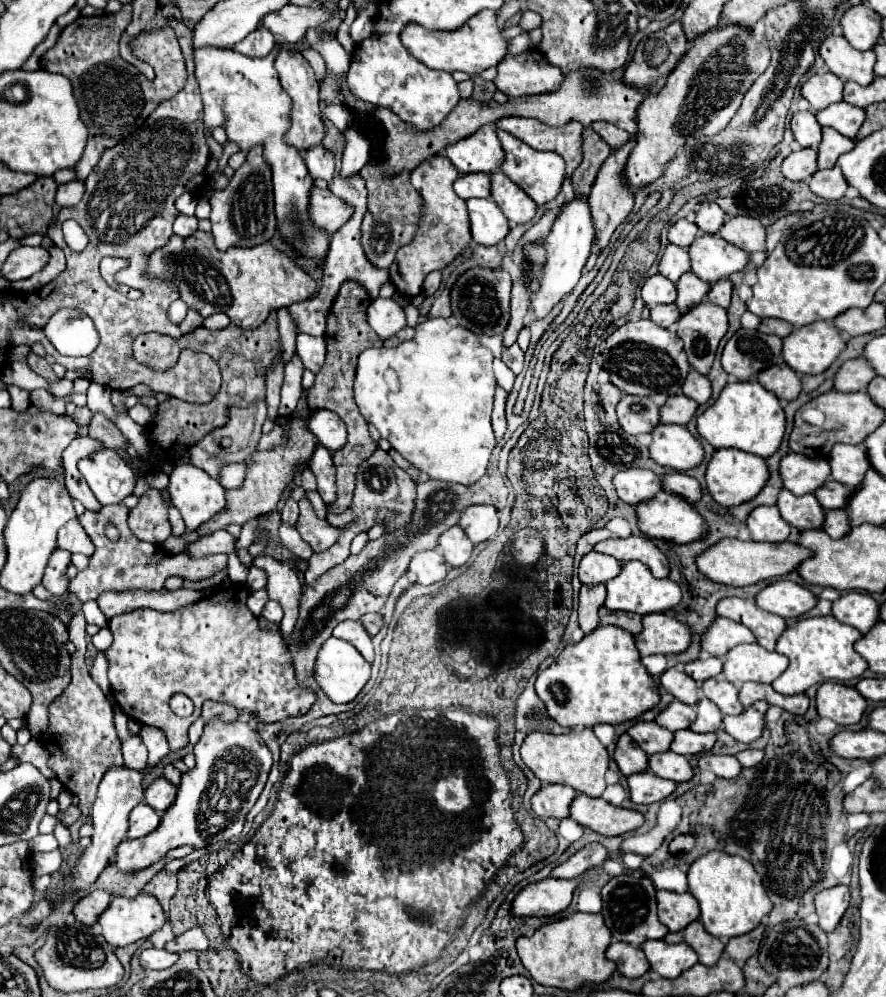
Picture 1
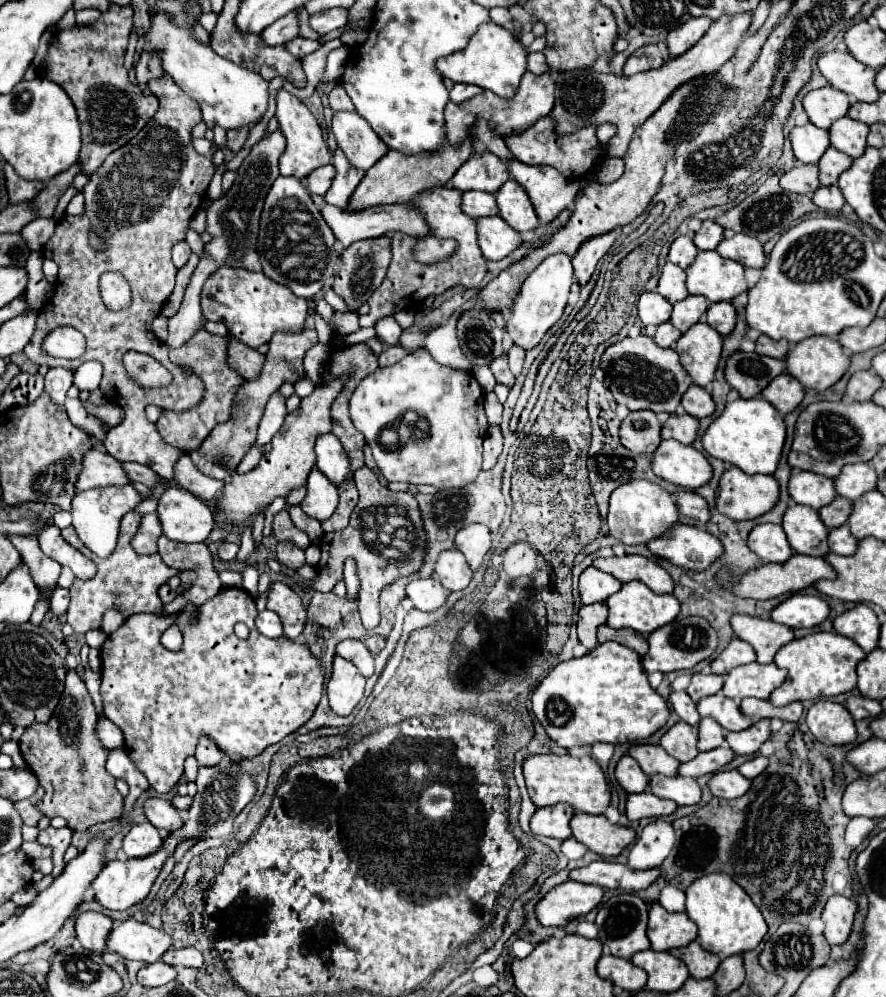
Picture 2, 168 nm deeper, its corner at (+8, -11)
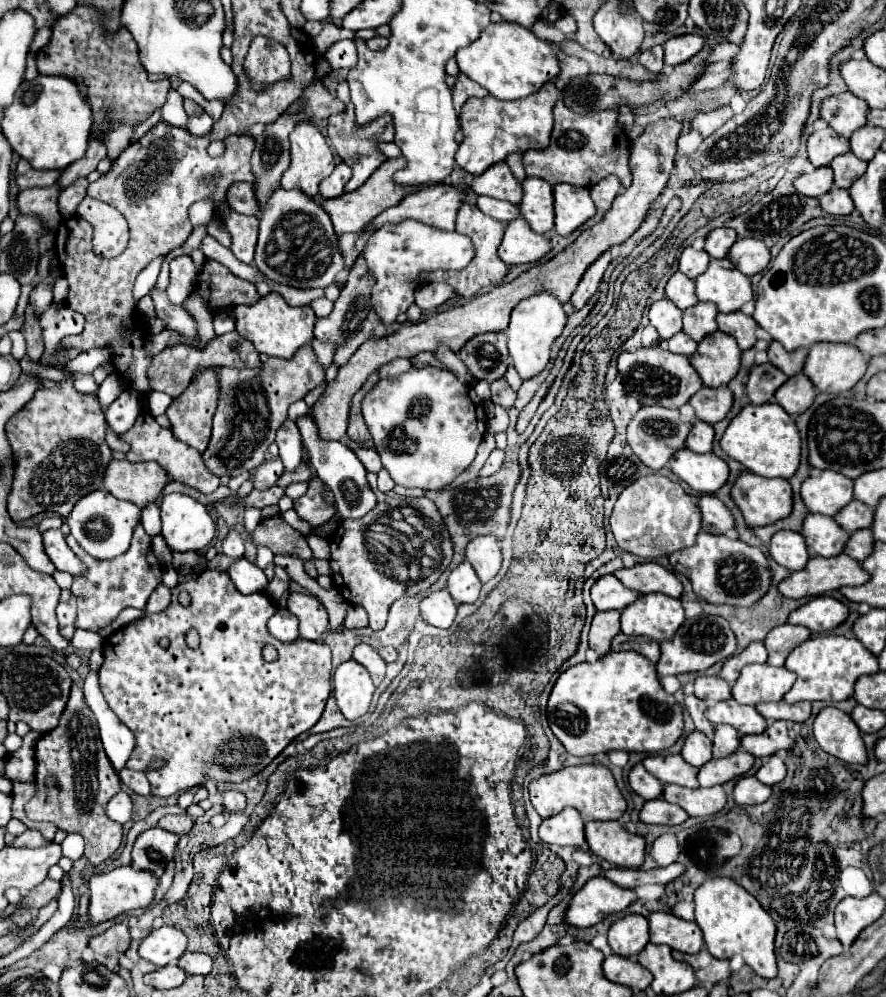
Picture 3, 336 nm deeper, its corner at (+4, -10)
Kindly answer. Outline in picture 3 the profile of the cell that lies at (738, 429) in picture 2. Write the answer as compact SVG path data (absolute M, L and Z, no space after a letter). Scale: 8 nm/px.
M776 402L746 404L728 424L720 438L720 448L744 468L764 478L790 478L800 464L800 432L794 418Z

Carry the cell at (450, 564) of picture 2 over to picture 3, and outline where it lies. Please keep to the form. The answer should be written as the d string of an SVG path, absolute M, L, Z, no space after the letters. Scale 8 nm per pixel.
M462 560L448 576L448 592L452 594L454 602L456 604L462 604L462 602L474 602L480 594L480 580L474 572L474 568L470 566L468 560Z

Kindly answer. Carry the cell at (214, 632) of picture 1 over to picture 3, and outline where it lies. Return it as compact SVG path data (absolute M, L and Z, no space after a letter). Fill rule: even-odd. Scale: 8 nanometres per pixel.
M204 570L198 578L194 580L188 580L188 582L180 582L176 588L172 588L172 604L158 612L158 614L148 614L140 620L134 620L130 622L128 626L116 630L114 634L110 634L104 642L102 642L102 654L104 654L104 664L100 668L100 690L108 702L108 706L112 708L112 712L134 732L136 736L136 746L130 754L130 760L126 762L126 768L130 770L140 770L146 774L150 786L152 786L152 794L154 796L172 796L172 794L180 794L192 786L200 786L202 780L206 776L212 776L214 782L242 782L258 772L262 772L296 736L300 736L302 732L310 730L322 716L322 710L326 706L326 700L328 700L328 694L330 694L330 676L332 676L332 662L330 662L330 648L322 642L310 642L310 640L304 640L304 638L298 638L296 642L278 642L274 636L270 636L268 628L266 628L266 622L268 618L274 614L276 606L272 604L272 600L264 594L264 592L254 592L254 594L242 594L234 582L230 580L230 576L226 572L220 572L220 570ZM180 592L188 592L190 598L192 598L192 604L188 608L184 608L180 602L178 602L178 594ZM190 628L196 628L198 634L200 634L200 646L198 648L190 648L186 646L184 642L184 634L190 630ZM162 636L168 636L170 638L170 646L168 648L162 648L160 646L160 638ZM264 644L272 644L276 650L278 650L278 660L274 662L266 662L262 658L262 646ZM152 760L162 760L164 766L160 768L152 768L150 762Z

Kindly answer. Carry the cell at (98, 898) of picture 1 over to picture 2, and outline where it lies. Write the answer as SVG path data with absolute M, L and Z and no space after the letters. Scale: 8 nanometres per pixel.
M86 911L76 917L76 937L78 941L98 955L106 951L106 939L112 931L112 919L102 913Z

